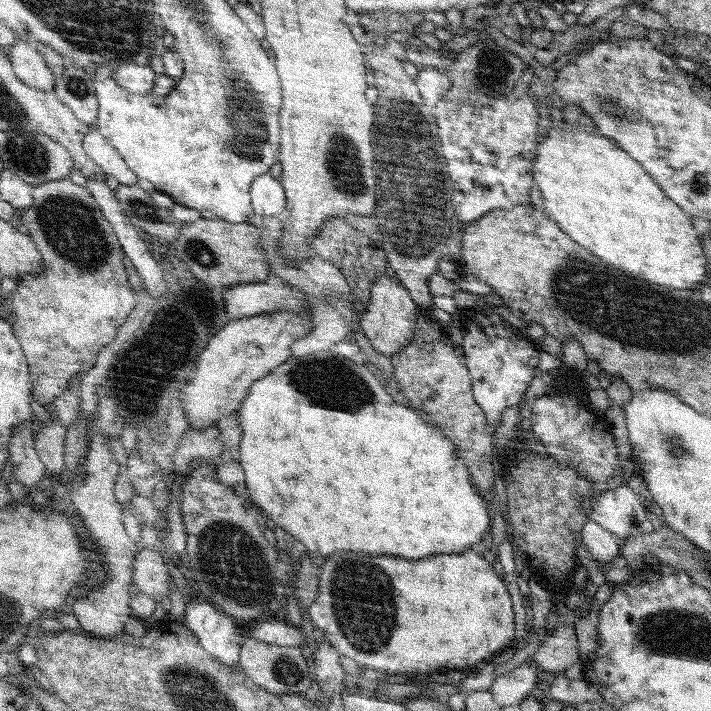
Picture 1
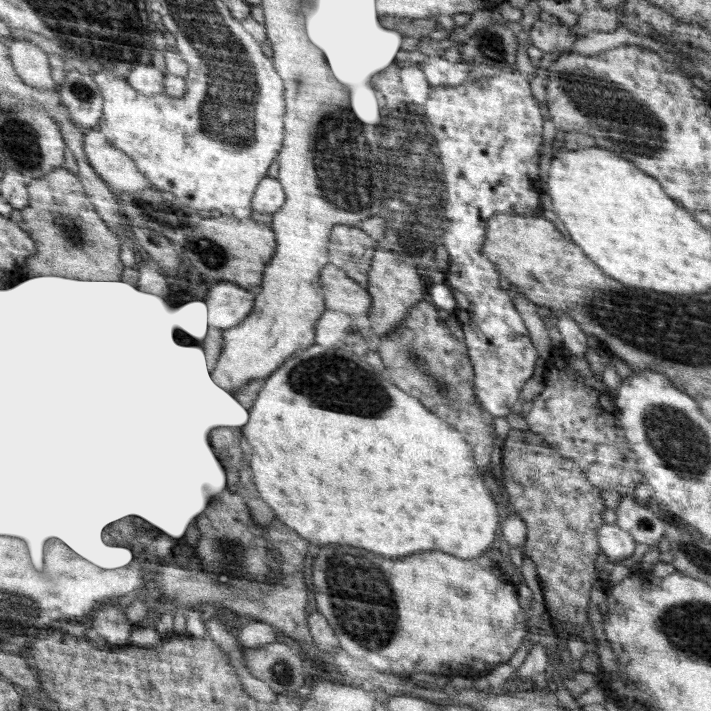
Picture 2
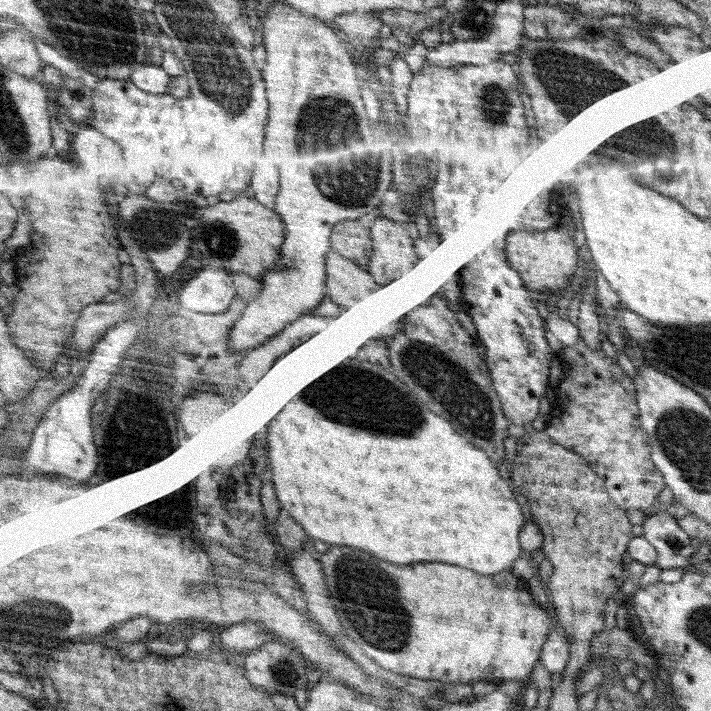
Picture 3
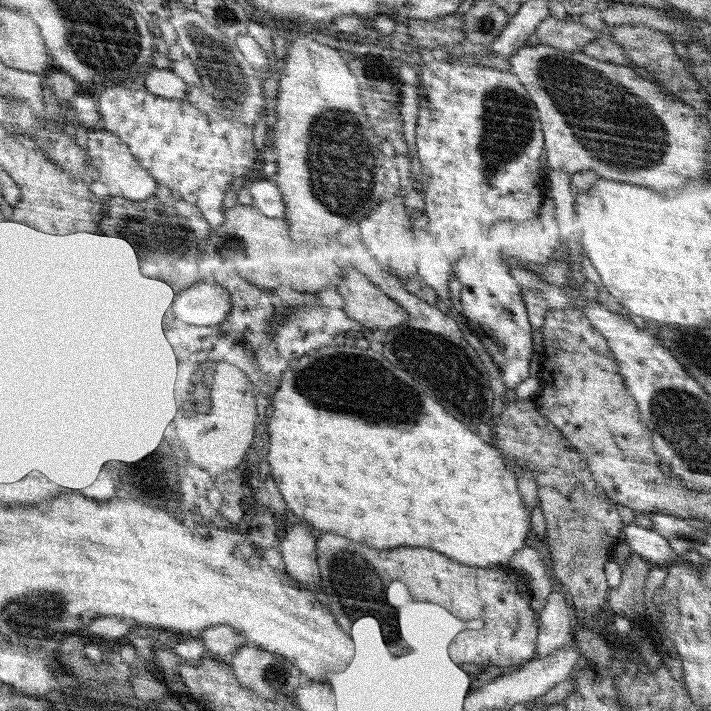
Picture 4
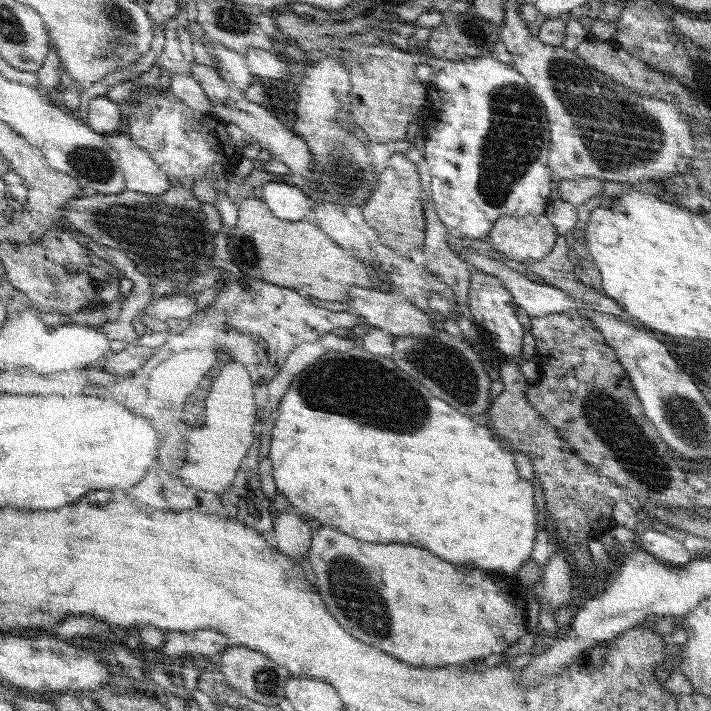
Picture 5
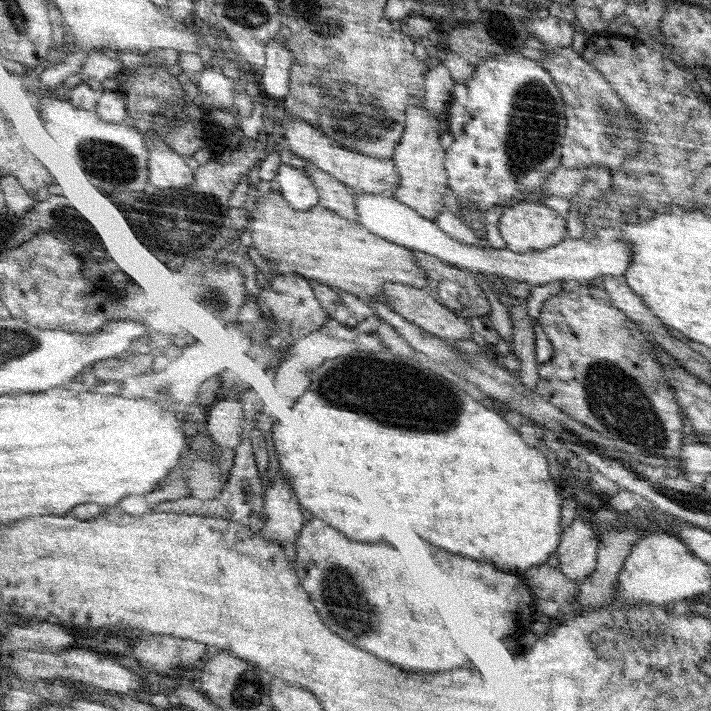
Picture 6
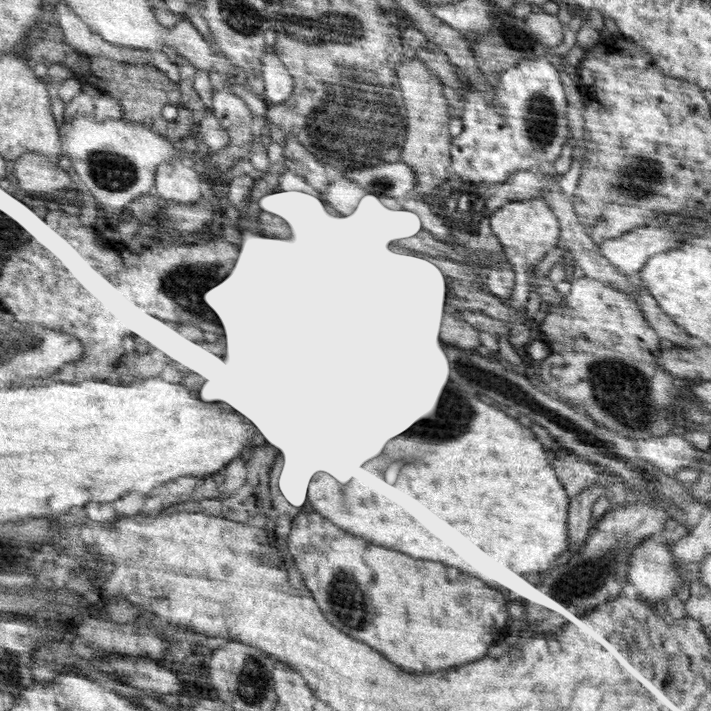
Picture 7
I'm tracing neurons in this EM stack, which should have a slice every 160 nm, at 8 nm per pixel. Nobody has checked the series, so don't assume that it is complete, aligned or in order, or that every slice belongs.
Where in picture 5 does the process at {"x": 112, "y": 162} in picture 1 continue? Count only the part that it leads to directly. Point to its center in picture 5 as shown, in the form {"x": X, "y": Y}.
{"x": 140, "y": 174}

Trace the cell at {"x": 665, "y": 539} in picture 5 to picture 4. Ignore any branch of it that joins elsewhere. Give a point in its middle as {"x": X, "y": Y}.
{"x": 653, "y": 547}

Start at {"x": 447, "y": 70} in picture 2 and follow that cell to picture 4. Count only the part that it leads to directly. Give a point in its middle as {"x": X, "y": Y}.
{"x": 530, "y": 15}

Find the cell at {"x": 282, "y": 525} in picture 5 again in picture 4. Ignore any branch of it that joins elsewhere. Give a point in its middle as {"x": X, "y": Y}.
{"x": 299, "y": 552}

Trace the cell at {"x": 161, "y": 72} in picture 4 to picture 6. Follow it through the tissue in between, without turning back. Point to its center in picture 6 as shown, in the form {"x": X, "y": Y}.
{"x": 219, "y": 85}

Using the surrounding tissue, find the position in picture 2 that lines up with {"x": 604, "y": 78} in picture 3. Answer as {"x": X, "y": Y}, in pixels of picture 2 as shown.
{"x": 619, "y": 91}

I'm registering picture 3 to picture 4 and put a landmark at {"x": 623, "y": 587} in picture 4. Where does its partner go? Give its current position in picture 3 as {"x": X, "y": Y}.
{"x": 629, "y": 593}

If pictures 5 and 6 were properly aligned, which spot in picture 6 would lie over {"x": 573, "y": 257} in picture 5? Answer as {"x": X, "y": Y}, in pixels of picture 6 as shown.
{"x": 582, "y": 250}

